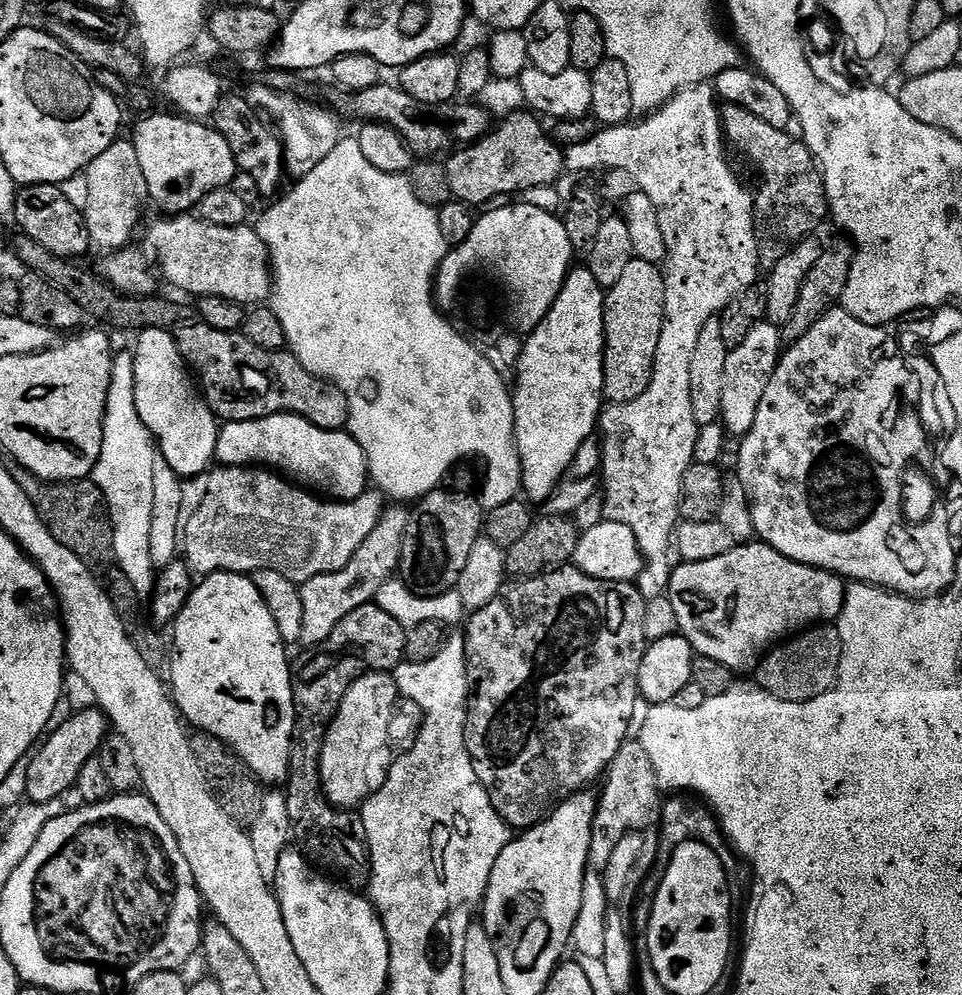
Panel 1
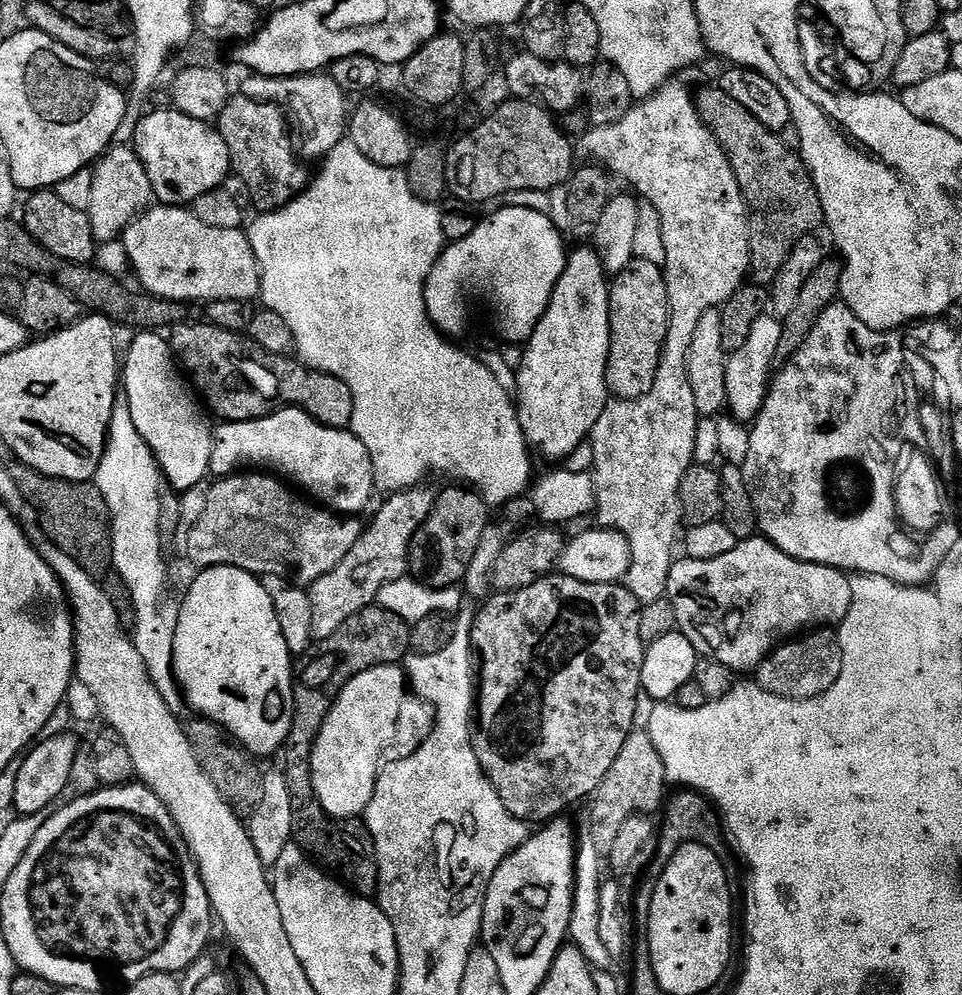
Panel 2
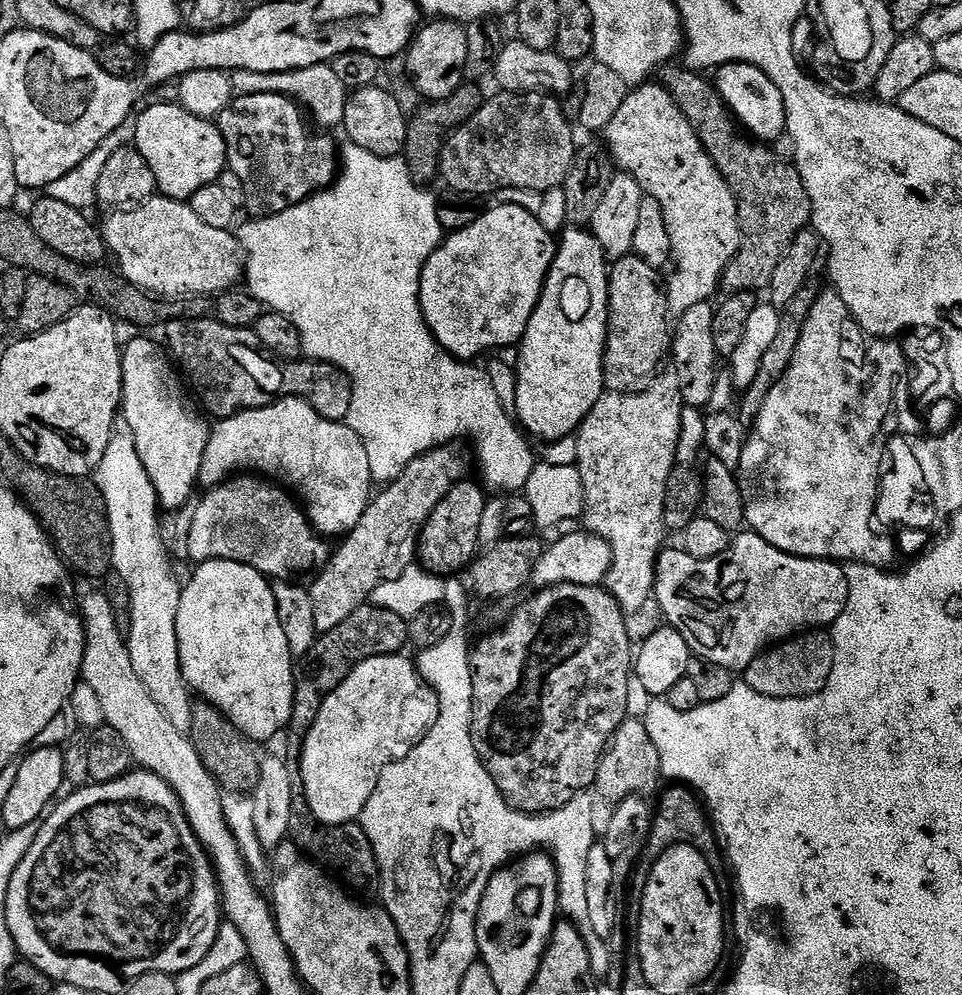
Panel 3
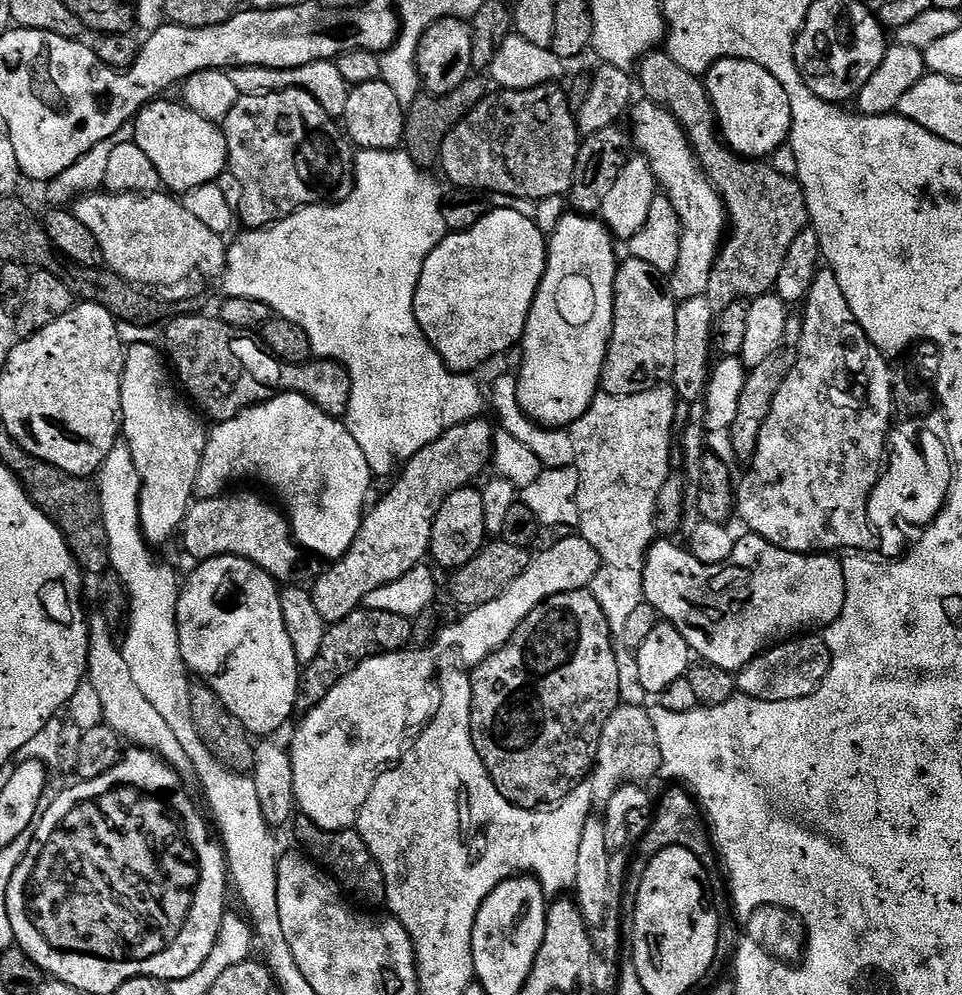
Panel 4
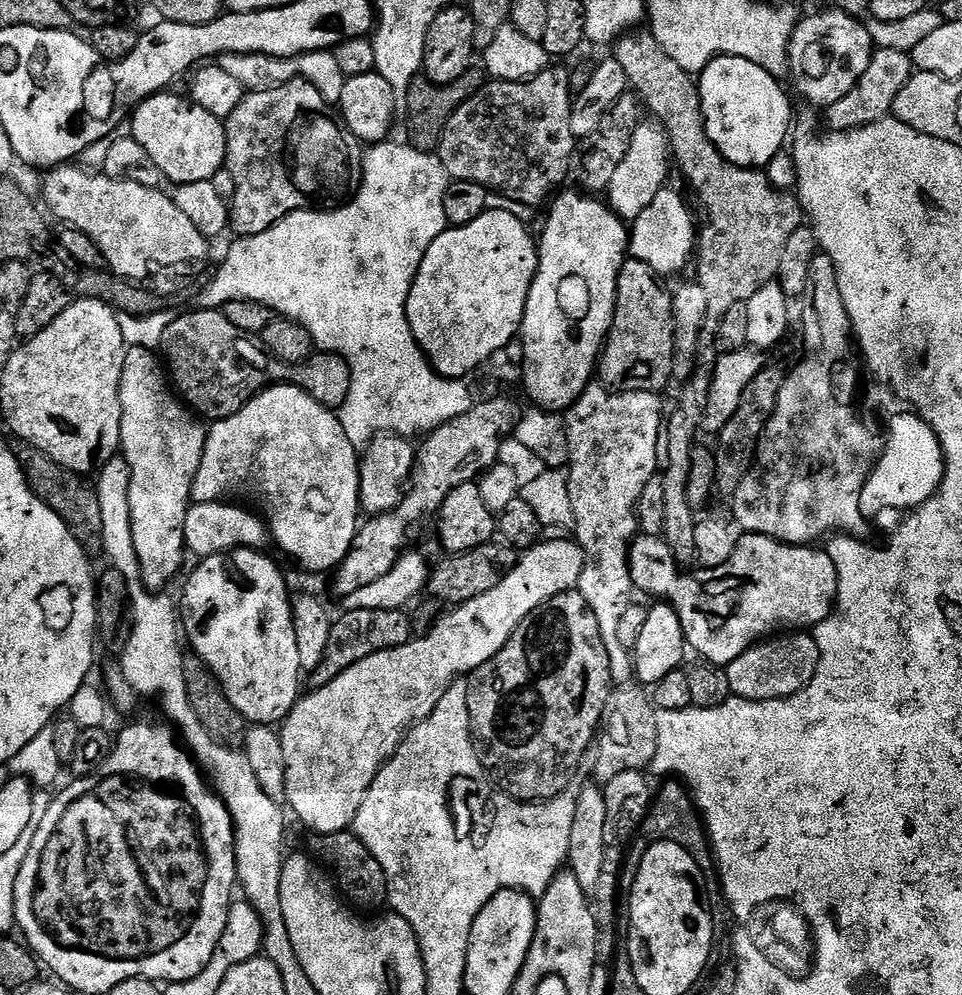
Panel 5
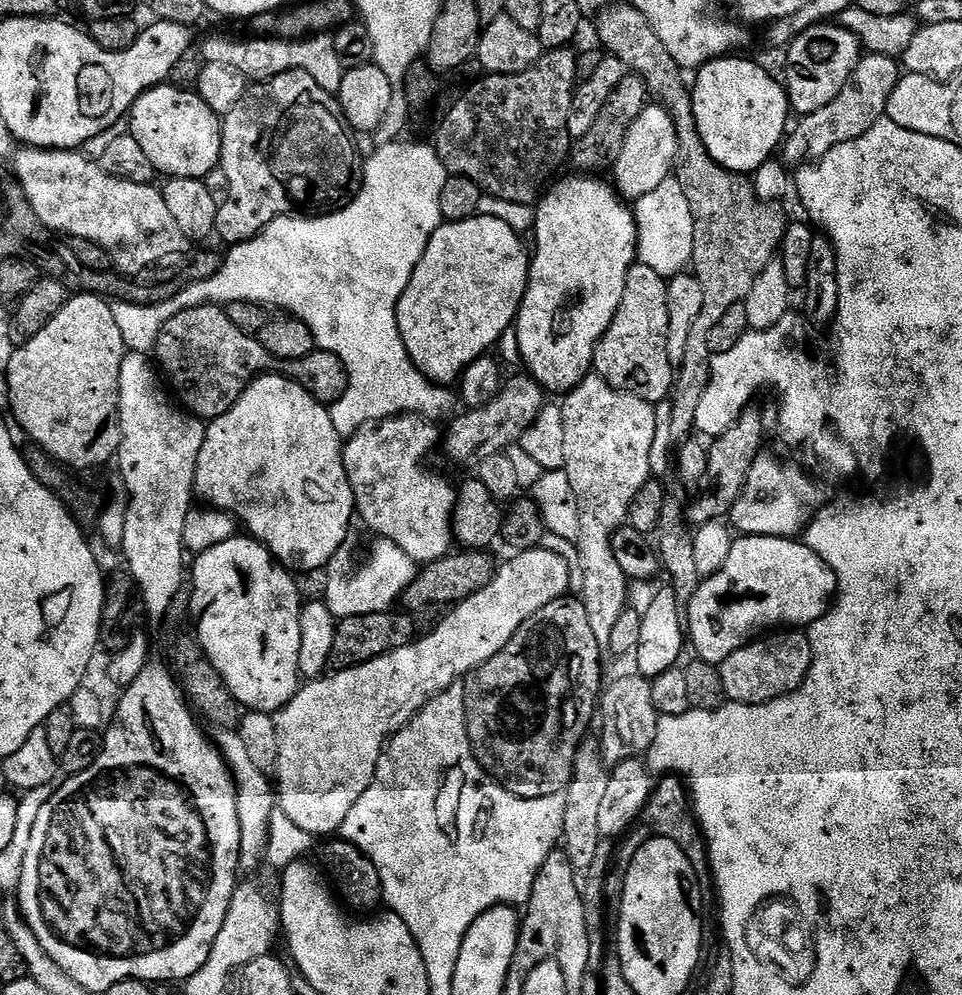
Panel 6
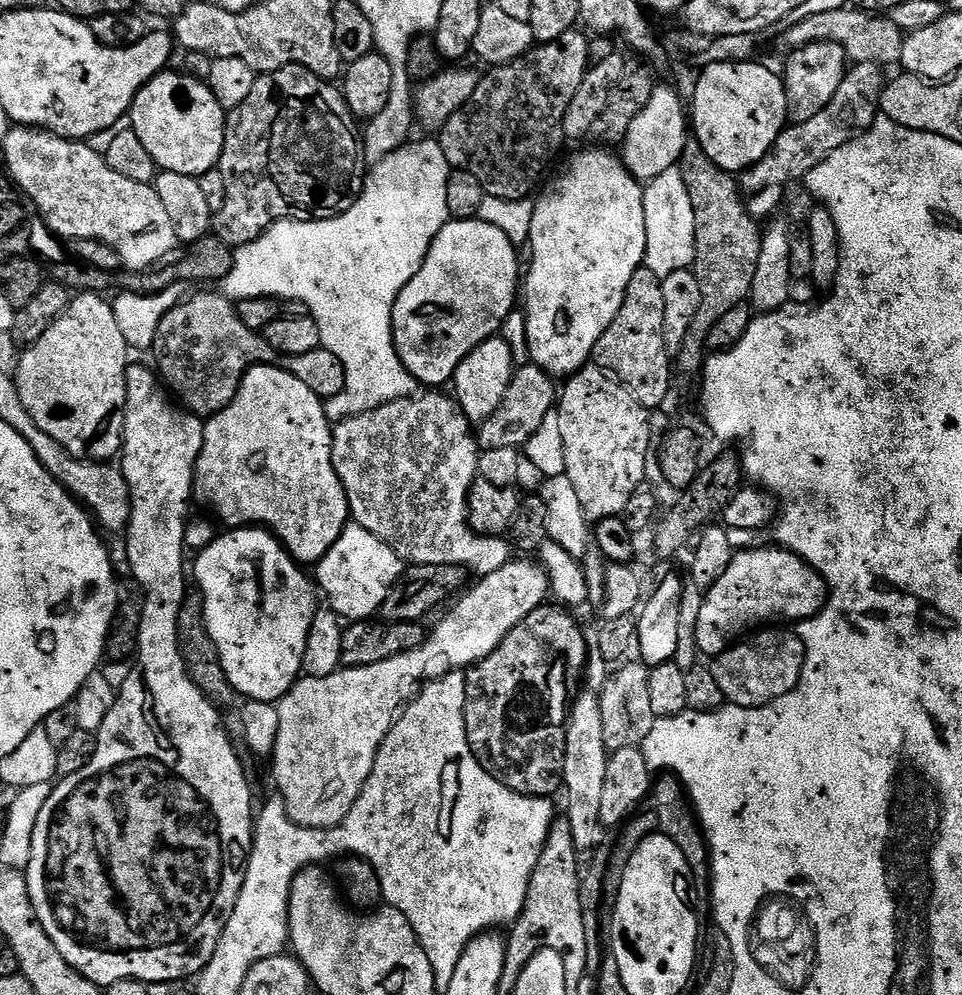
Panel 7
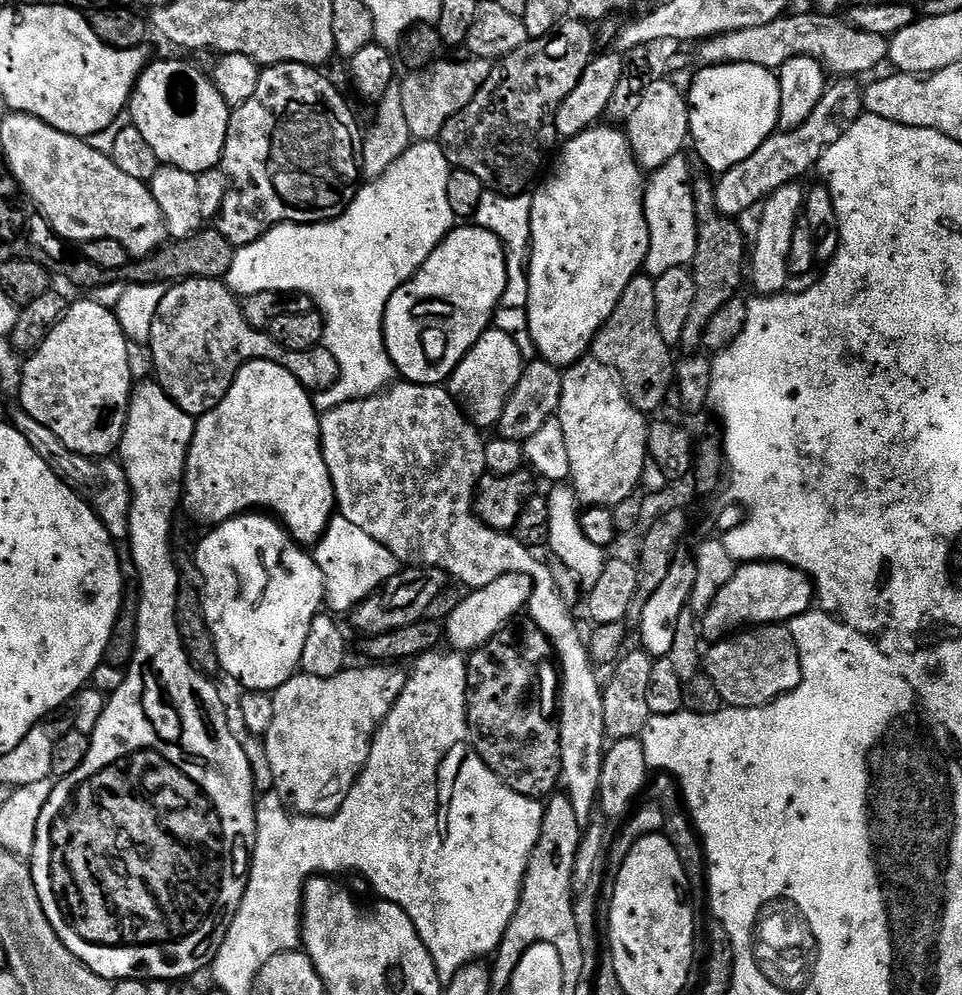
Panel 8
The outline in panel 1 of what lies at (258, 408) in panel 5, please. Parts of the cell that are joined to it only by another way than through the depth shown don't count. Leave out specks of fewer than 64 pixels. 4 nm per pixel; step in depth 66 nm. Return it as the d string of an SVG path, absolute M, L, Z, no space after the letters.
M288 412L257 420L227 421L218 434L216 460L229 468L267 466L329 500L353 500L370 484L366 454L351 434L322 430Z

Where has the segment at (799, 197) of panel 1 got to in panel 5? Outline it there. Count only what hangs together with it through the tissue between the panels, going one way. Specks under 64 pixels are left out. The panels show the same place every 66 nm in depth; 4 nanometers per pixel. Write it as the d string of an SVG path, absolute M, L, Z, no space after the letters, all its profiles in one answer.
M628 34L616 41L614 45L614 58L618 62L618 66L622 66L622 70L626 70L626 78L628 79L631 91L640 97L641 105L645 109L648 108L653 112L655 119L661 128L668 134L668 142L670 145L671 155L674 162L680 166L680 172L688 179L688 184L694 191L700 192L700 200L704 203L704 208L708 211L708 229L703 229L702 235L698 240L698 260L700 256L700 276L698 283L702 286L702 290L706 290L706 306L708 307L708 324L712 326L719 325L722 318L726 318L726 314L730 310L734 310L734 306L739 304L747 305L750 298L754 298L754 294L758 294L758 290L762 290L762 286L773 283L780 275L780 267L782 266L782 253L786 250L786 242L790 242L790 234L794 234L794 230L798 230L805 223L806 217L804 209L800 207L799 199L791 191L784 191L775 188L771 184L770 178L764 170L759 168L740 168L736 164L731 164L723 154L716 149L714 142L710 142L710 138L704 129L704 115L702 114L702 102L700 101L700 85L694 79L693 73L682 70L682 66L678 66L678 62L674 62L674 58L670 58L670 54L666 54L666 50L662 50L662 46L658 46L658 42L650 34L644 36L636 36L637 34Z

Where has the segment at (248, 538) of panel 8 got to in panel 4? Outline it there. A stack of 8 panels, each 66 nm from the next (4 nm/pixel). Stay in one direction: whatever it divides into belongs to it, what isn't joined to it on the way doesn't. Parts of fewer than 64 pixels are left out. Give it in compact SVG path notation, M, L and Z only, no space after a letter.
M215 556L195 565L189 580L182 584L176 625L184 665L193 677L207 682L222 698L226 710L238 718L247 732L256 738L268 738L296 712L302 665L296 660L286 622L282 618L281 585L254 562L237 556Z

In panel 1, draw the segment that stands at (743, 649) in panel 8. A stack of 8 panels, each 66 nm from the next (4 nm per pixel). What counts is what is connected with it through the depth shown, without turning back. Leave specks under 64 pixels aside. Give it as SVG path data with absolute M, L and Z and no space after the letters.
M813 626L777 643L754 669L759 688L786 702L810 702L826 694L840 677L842 638L836 626Z

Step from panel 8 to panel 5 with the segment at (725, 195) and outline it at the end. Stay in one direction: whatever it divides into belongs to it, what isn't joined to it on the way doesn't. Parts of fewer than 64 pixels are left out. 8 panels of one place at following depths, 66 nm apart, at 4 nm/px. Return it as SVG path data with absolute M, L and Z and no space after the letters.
M876 48L872 54L870 66L866 68L866 74L846 94L846 98L838 98L826 110L828 116L828 128L833 132L849 132L852 128L861 128L870 126L879 120L887 120L892 116L892 107L894 98L906 86L906 82L914 79L914 65L911 55L902 50L886 50L885 48Z

